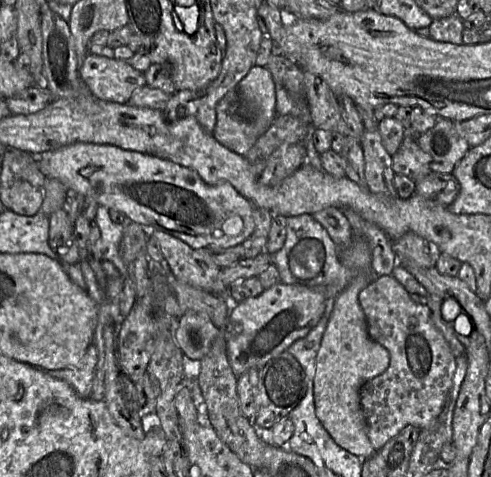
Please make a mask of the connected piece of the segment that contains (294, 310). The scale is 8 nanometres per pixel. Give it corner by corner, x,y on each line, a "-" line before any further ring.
282,282
264,290
256,297
233,303
227,325
227,330
230,331
227,343
227,359
234,375
238,377
250,368
260,369
269,360
286,351
293,342
309,333
320,320
324,310
325,295
321,290

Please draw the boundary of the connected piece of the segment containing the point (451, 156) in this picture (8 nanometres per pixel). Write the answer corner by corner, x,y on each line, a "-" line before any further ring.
439,117
435,125
417,135
421,149
431,157
431,171
452,174
455,166
466,155
470,146
459,131
458,123

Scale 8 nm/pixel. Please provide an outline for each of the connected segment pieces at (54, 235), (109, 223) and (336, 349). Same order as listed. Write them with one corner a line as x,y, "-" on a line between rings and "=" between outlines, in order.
63,207
49,216
49,223
49,245
51,249
64,262
78,263
80,253
69,217
=
101,205
97,208
95,223
100,229
100,238
95,245
101,255
95,255
93,258
112,262
124,277
128,276
127,265
119,253
124,225
114,223
110,218
109,209
=
353,237
350,244
338,254
341,264
350,272
350,281
335,299
316,356
313,388
315,414
336,444
361,460
366,460
373,457
376,450
368,438
359,392
364,383
388,368
390,356
386,348
370,338
365,314
358,301
361,290
376,278
367,240

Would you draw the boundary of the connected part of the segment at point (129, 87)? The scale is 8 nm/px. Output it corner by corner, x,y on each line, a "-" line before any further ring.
90,53
80,69
80,78
96,98
119,104
129,102
133,92
146,85
145,73
136,70
127,61

